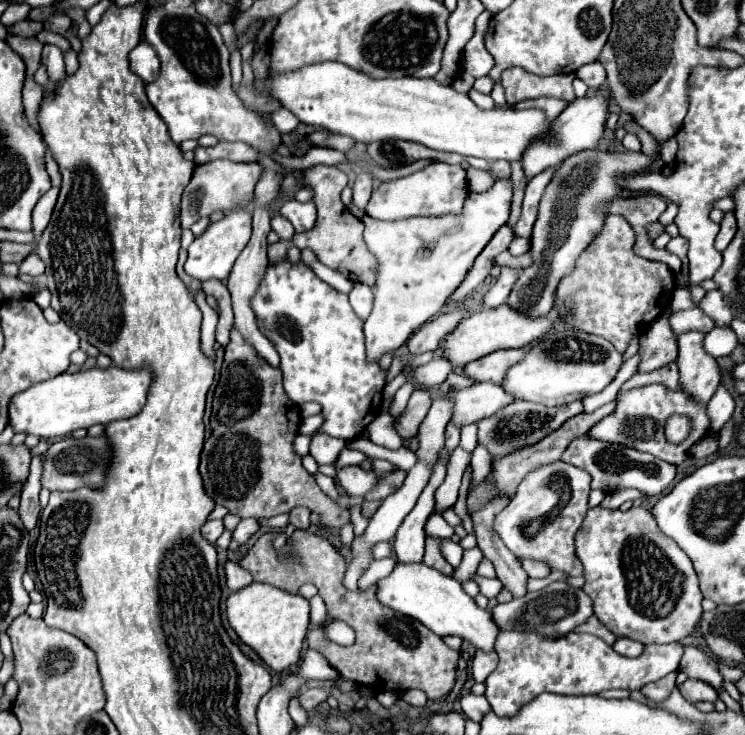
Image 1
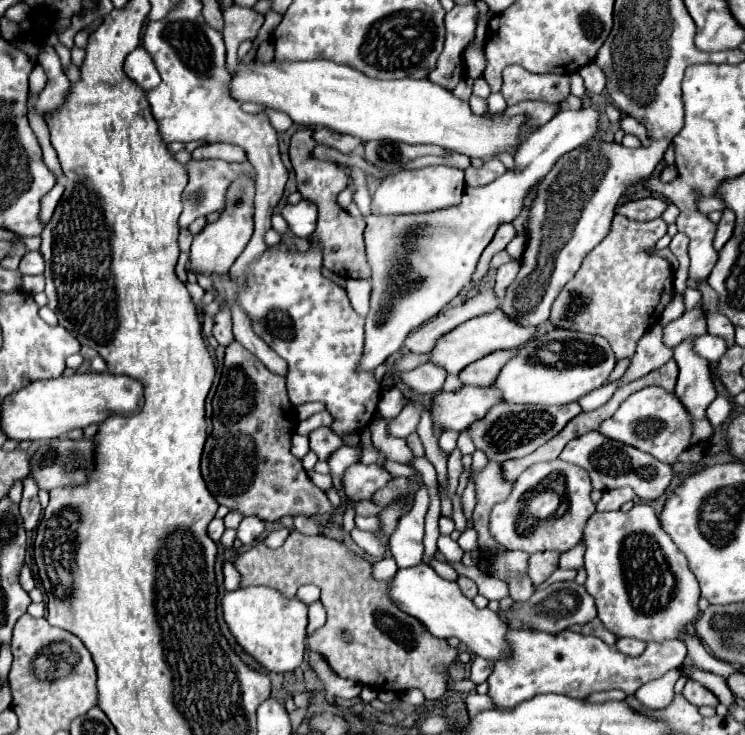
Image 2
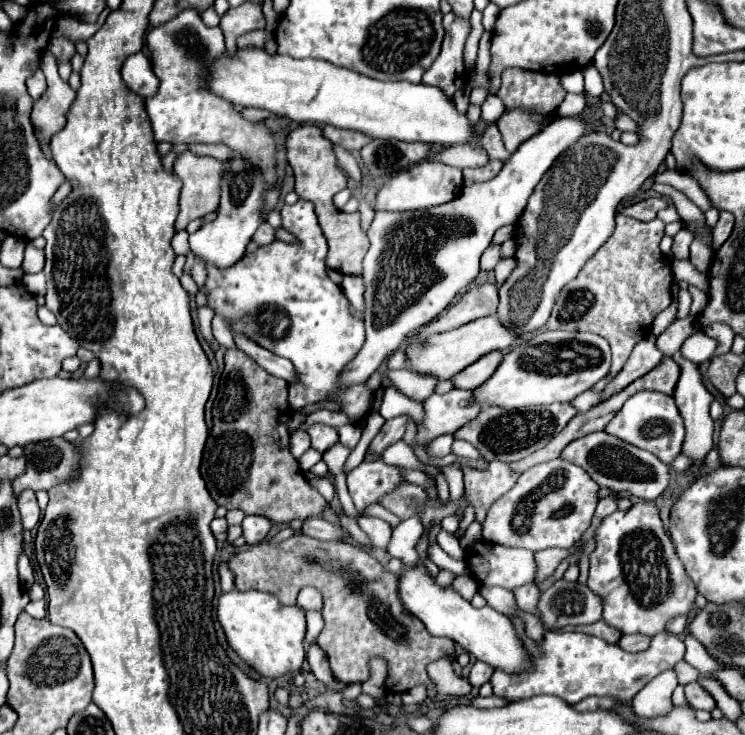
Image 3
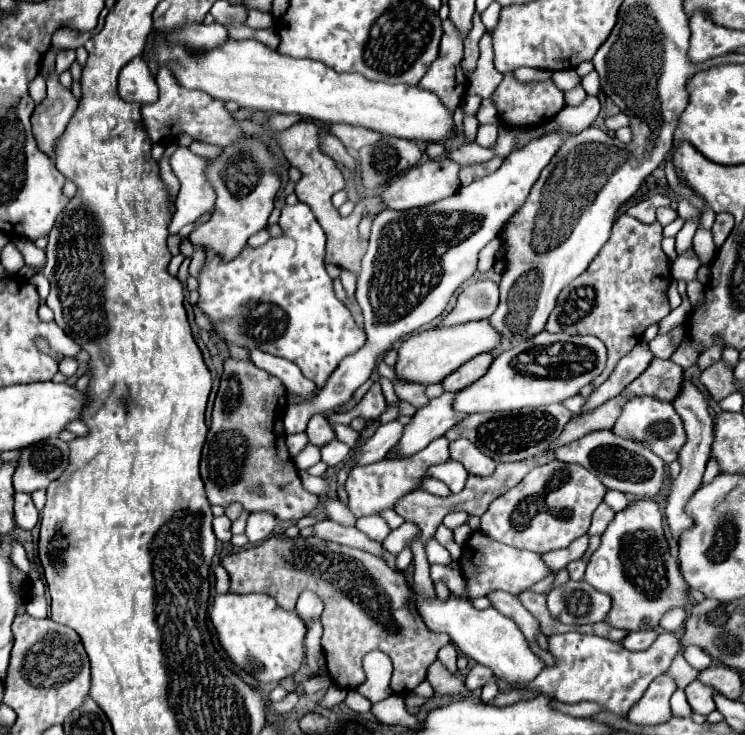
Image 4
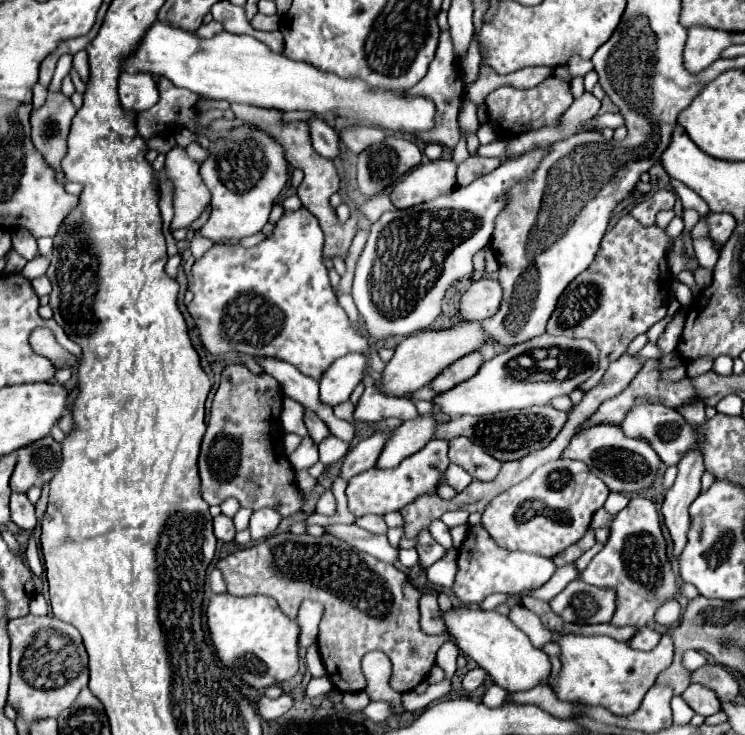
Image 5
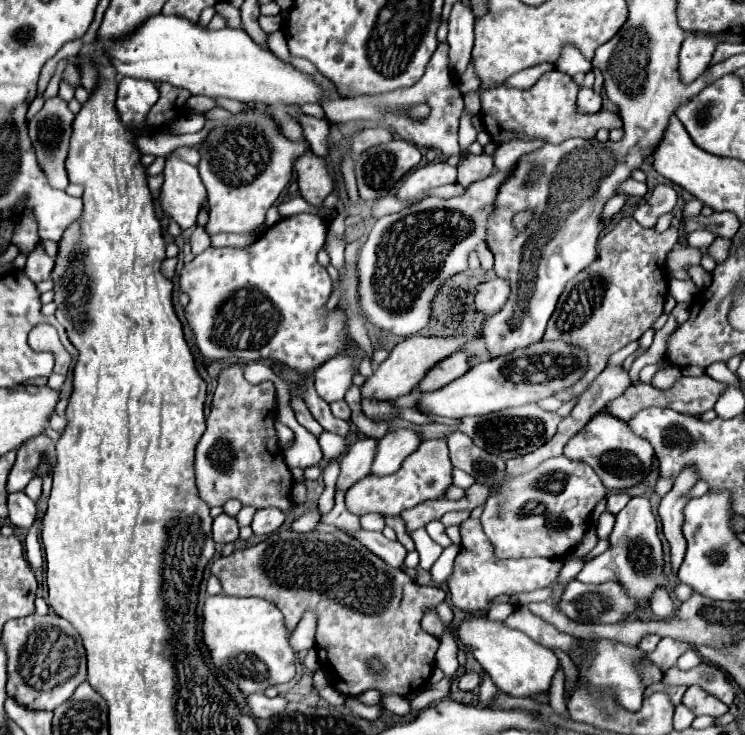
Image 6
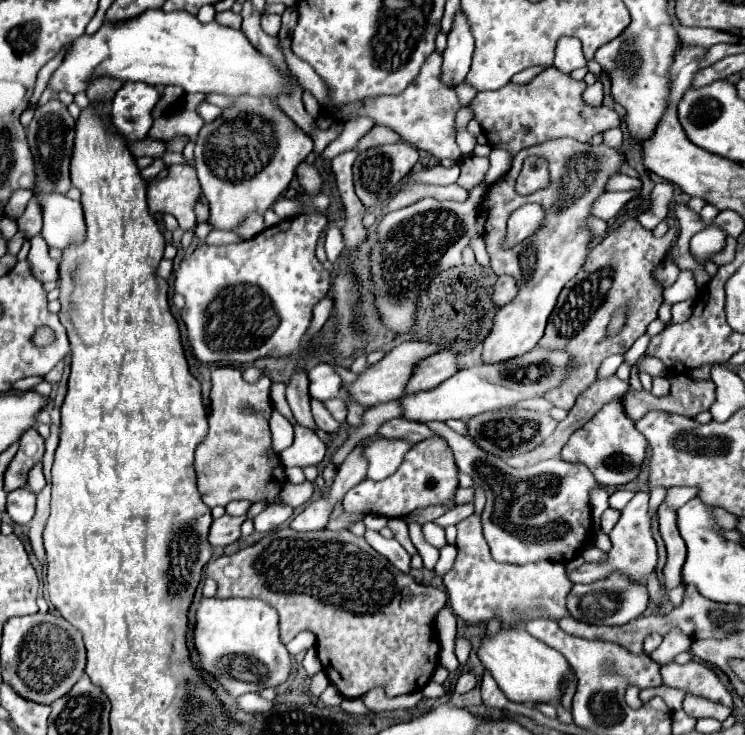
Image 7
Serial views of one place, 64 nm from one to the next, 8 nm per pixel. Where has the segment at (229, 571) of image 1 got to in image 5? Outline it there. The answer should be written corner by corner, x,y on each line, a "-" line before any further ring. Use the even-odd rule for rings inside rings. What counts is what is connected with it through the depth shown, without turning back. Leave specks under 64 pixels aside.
214,568
210,572
210,588
214,594
224,594
226,592
226,584
224,584
224,576
218,568

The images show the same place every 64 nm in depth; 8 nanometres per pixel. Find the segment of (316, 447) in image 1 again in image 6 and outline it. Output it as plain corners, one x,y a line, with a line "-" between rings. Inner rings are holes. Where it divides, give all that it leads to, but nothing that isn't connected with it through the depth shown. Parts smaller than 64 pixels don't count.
292,398
292,406
294,406
294,412
296,412
298,422
318,438
318,436
324,432
324,428
314,420
314,416
312,416
312,414
310,414
310,410
306,408
304,400
300,400
300,398
298,398
298,400
296,400
296,398

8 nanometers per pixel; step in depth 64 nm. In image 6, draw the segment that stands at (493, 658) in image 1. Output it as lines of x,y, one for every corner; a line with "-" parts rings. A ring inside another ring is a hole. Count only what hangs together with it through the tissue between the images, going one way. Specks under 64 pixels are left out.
466,672
460,678
460,690
464,690
464,692
476,690
480,686
480,680
482,680
482,674
478,674
478,672

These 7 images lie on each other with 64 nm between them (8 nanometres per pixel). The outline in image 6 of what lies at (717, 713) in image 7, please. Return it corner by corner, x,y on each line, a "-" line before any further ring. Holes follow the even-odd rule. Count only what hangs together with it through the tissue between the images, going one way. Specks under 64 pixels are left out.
690,686
682,698
684,706
688,706
696,716
700,714
708,714
708,716
722,716
728,712
728,706
720,700
716,700
716,696
710,696
708,692
704,692
702,688

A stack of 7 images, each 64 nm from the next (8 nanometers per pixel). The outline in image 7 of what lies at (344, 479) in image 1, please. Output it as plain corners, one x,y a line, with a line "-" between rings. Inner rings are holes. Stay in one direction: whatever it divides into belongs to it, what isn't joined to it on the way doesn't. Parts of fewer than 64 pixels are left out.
440,436
418,442
404,458
400,468
380,480
380,482
360,482
344,496
344,510
356,514
380,514
386,518
404,518
416,508
426,508
430,504
450,504
454,502
454,492
458,488
458,468
452,458
452,450

